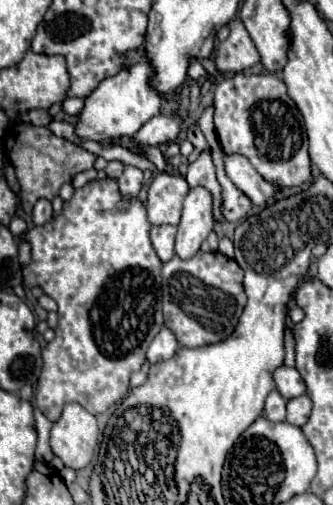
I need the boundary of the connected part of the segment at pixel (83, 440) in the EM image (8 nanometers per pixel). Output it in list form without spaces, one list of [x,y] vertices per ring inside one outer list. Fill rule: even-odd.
[[[68,403],[50,431],[50,447],[70,469],[84,469],[98,443],[96,417],[78,403]]]

